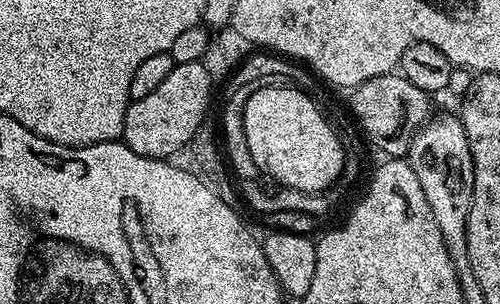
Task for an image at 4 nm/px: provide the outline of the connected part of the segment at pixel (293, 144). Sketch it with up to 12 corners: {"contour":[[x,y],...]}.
{"contour":[[259,88],[241,113],[262,175],[320,194],[345,149],[303,91]]}

